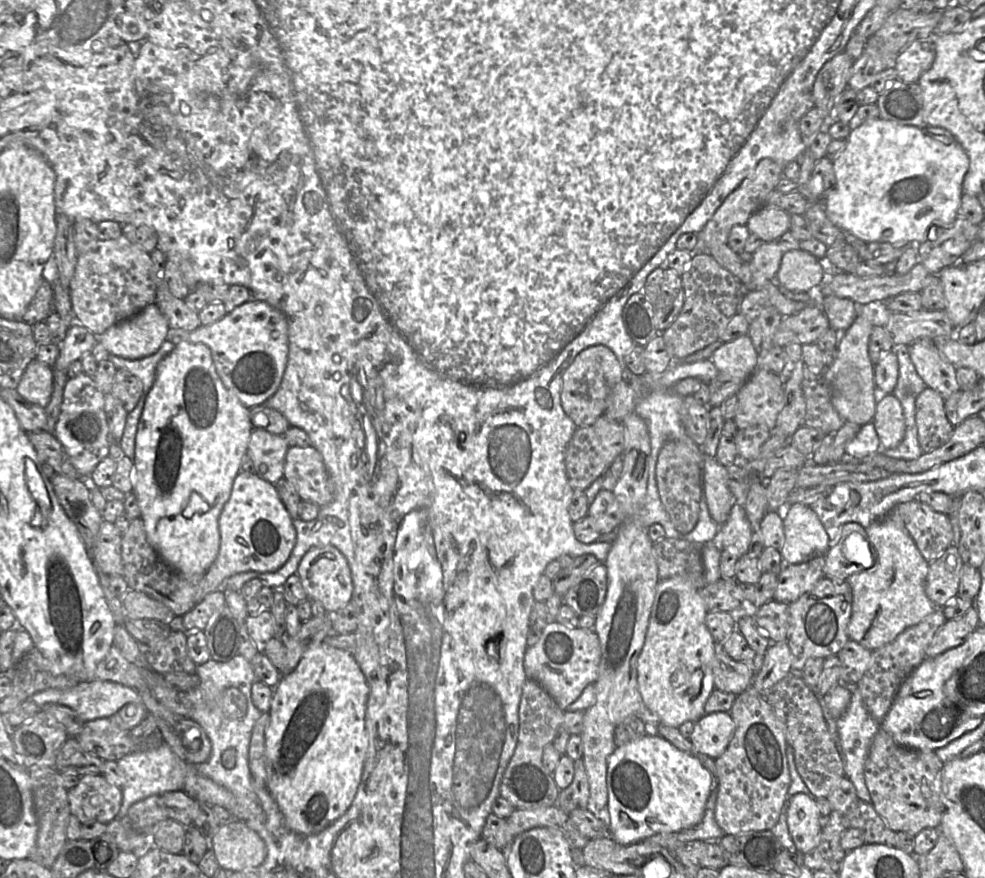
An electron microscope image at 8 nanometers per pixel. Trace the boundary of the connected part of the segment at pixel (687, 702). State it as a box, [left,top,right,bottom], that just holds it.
[637,576,718,729]

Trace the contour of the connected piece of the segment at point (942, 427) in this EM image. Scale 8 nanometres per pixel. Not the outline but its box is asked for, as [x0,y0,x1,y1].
[916,387,954,452]

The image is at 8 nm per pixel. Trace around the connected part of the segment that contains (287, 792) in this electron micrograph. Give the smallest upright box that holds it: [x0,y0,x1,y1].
[265,642,370,836]

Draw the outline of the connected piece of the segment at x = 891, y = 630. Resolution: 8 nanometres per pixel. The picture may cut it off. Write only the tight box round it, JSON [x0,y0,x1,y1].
[847,510,941,651]

